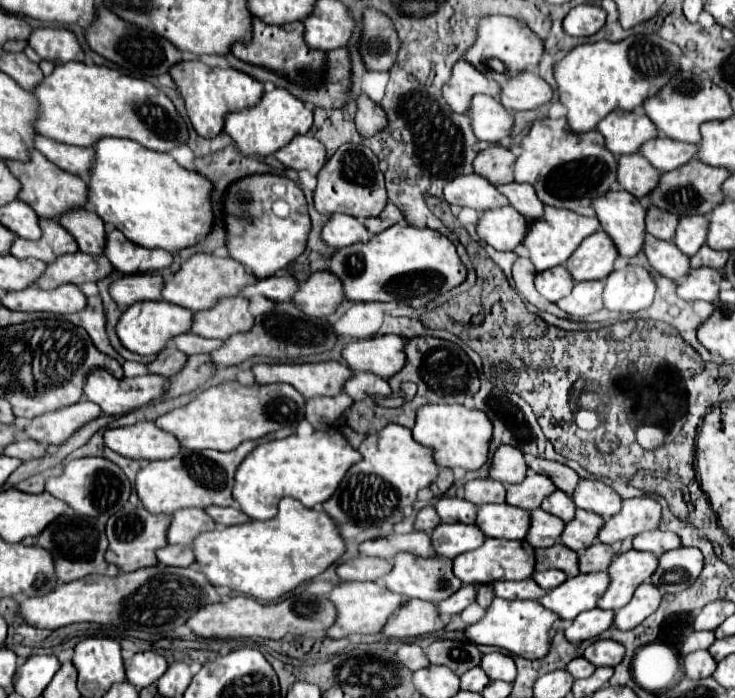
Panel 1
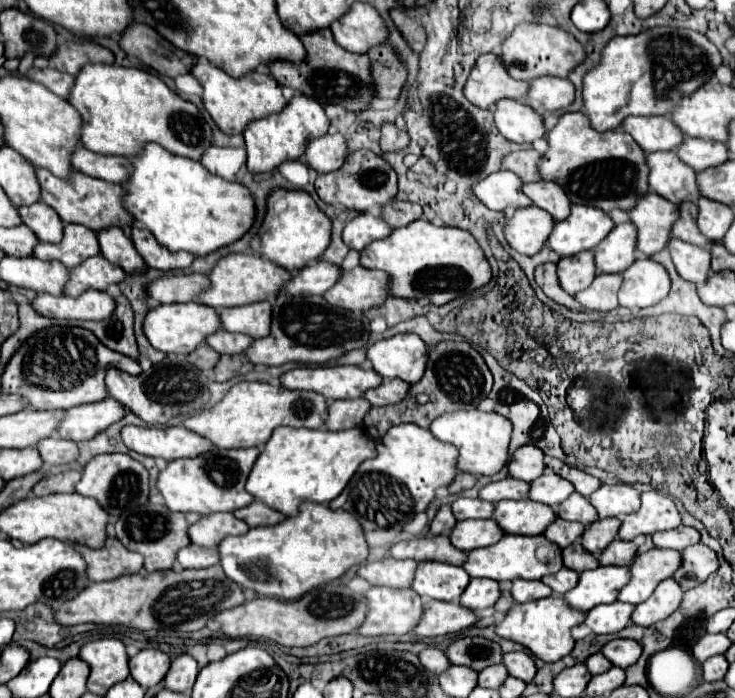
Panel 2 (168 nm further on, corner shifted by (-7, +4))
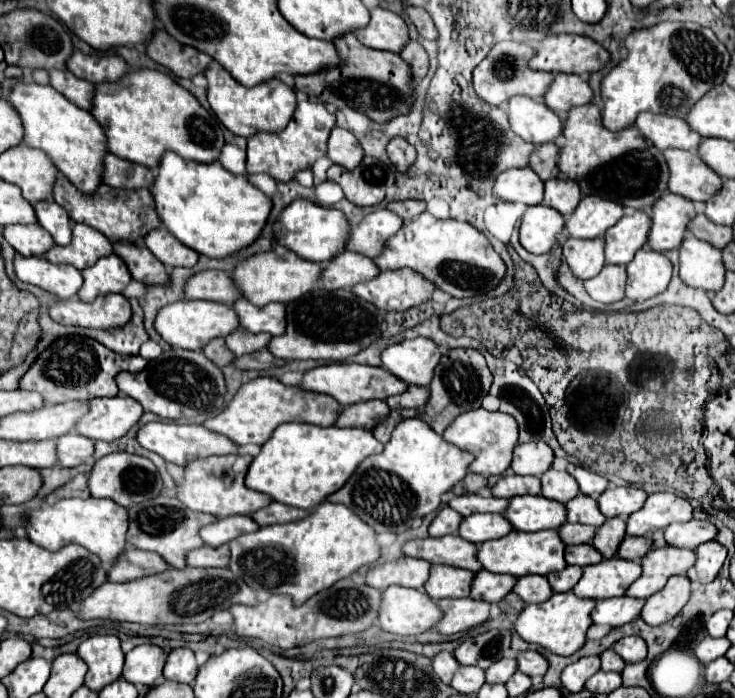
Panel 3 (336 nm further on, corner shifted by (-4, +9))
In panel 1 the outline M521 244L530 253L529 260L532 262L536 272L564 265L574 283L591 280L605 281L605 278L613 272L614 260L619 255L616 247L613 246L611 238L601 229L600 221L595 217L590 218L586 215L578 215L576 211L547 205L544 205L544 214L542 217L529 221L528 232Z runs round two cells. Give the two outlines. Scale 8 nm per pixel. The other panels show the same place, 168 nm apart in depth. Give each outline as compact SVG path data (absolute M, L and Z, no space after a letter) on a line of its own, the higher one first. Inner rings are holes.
M544 205L542 217L529 221L528 232L521 244L530 253L529 260L536 272L542 272L566 263L584 238L591 236L598 229L601 229L600 221L595 217L590 218L586 215L578 215L576 211Z
M598 229L591 236L584 238L563 265L574 283L605 281L613 272L614 260L618 255L611 238L602 229Z

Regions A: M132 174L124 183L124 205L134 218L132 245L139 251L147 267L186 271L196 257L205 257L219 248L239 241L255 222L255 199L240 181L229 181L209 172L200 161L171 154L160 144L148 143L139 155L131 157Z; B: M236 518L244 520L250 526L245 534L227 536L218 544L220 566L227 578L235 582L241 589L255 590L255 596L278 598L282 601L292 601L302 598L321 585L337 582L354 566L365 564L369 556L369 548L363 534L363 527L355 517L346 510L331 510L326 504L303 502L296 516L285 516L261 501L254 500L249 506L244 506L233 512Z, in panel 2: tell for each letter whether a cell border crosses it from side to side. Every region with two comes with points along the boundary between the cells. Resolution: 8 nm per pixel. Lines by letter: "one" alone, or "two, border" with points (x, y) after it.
A: two, border (136, 224), (144, 226), (163, 245), (172, 251), (188, 251), (195, 257)
B: two, border (288, 517), (272, 525), (259, 525), (250, 528)

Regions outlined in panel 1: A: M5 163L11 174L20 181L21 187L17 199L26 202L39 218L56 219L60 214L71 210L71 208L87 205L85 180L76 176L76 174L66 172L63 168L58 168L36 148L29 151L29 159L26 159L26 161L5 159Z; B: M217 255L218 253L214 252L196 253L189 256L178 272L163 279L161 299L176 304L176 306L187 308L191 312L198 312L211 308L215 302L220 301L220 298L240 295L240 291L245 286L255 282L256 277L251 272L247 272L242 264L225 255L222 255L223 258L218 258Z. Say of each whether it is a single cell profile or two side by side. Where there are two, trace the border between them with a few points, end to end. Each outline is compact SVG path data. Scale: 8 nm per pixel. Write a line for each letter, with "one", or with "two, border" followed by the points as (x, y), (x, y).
A: one
B: one

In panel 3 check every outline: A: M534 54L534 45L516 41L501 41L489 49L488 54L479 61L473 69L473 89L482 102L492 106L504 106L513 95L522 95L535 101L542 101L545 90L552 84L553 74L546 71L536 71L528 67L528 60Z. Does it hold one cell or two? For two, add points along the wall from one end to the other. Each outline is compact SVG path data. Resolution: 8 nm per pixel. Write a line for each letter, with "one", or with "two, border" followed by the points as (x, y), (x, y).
A: one

